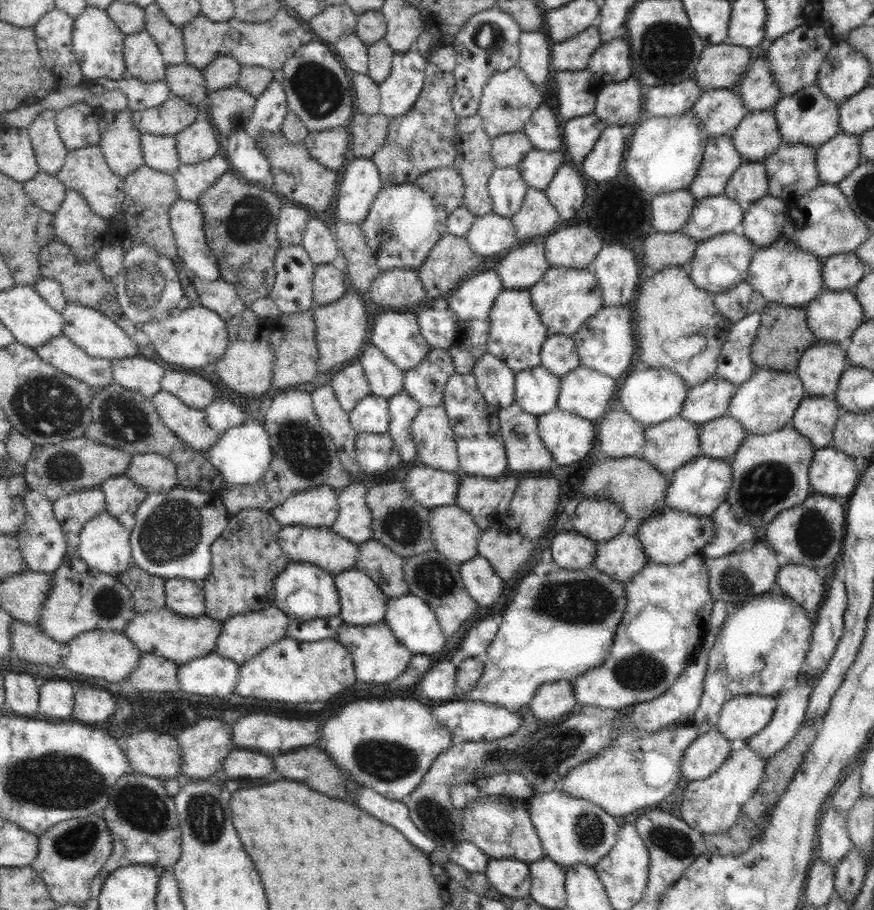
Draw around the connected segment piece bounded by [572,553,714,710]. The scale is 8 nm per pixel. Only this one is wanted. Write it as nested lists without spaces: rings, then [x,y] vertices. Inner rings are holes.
[[[694,554],[678,564],[664,565],[648,561],[640,571],[624,584],[627,605],[625,614],[614,631],[614,642],[608,658],[600,666],[572,681],[576,702],[582,706],[618,710],[664,694],[686,665],[690,664],[705,638],[714,600],[710,596],[708,570],[702,562],[702,555]]]

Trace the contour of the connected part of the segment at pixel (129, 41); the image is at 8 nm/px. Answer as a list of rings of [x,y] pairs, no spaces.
[[[148,32],[125,35],[123,57],[126,63],[126,75],[142,81],[162,81],[166,74],[166,62],[158,45]]]

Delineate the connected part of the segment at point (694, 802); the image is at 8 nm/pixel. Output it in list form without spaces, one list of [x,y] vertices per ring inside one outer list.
[[[735,745],[734,750],[709,778],[691,781],[686,786],[680,808],[684,822],[703,835],[728,832],[736,824],[742,806],[756,794],[763,782],[766,762],[767,759],[756,753],[750,745]]]

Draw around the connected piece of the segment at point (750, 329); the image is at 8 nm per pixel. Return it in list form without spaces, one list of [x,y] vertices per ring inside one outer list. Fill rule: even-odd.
[[[754,312],[730,324],[726,342],[717,359],[716,376],[730,381],[735,387],[750,378],[756,370],[750,359],[750,345],[756,339],[760,322],[761,314]]]

